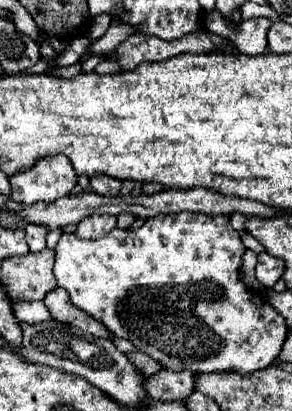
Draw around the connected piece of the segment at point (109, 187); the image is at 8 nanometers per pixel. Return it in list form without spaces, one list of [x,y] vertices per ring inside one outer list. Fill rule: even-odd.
[[[89,176],[91,190],[101,196],[119,196],[121,180],[113,180],[111,176]]]

